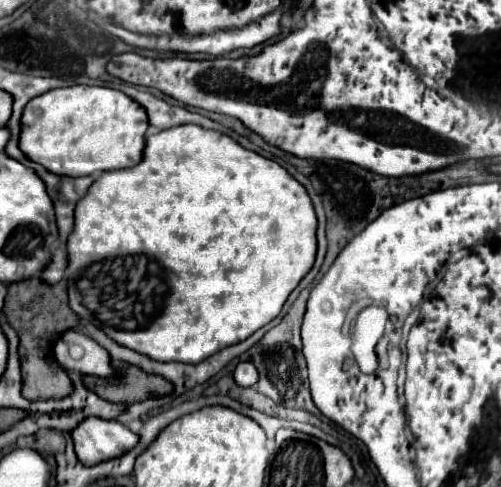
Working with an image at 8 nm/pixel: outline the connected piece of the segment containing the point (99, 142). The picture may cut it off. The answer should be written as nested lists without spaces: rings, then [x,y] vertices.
[[[69,86],[51,90],[27,102],[21,118],[19,148],[23,150],[23,154],[27,154],[29,160],[51,170],[51,174],[63,174],[71,178],[89,176],[95,172],[131,168],[137,162],[141,162],[145,146],[145,130],[147,130],[145,110],[123,92],[99,86]]]

